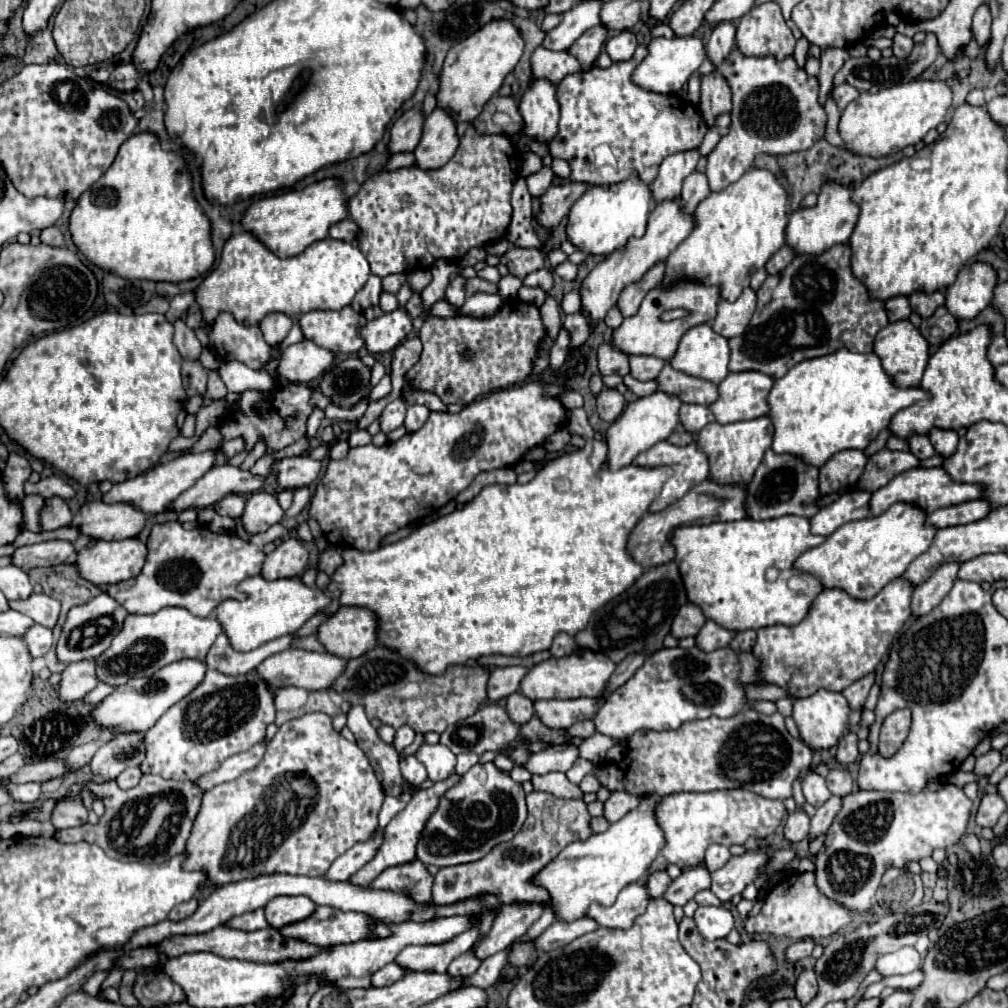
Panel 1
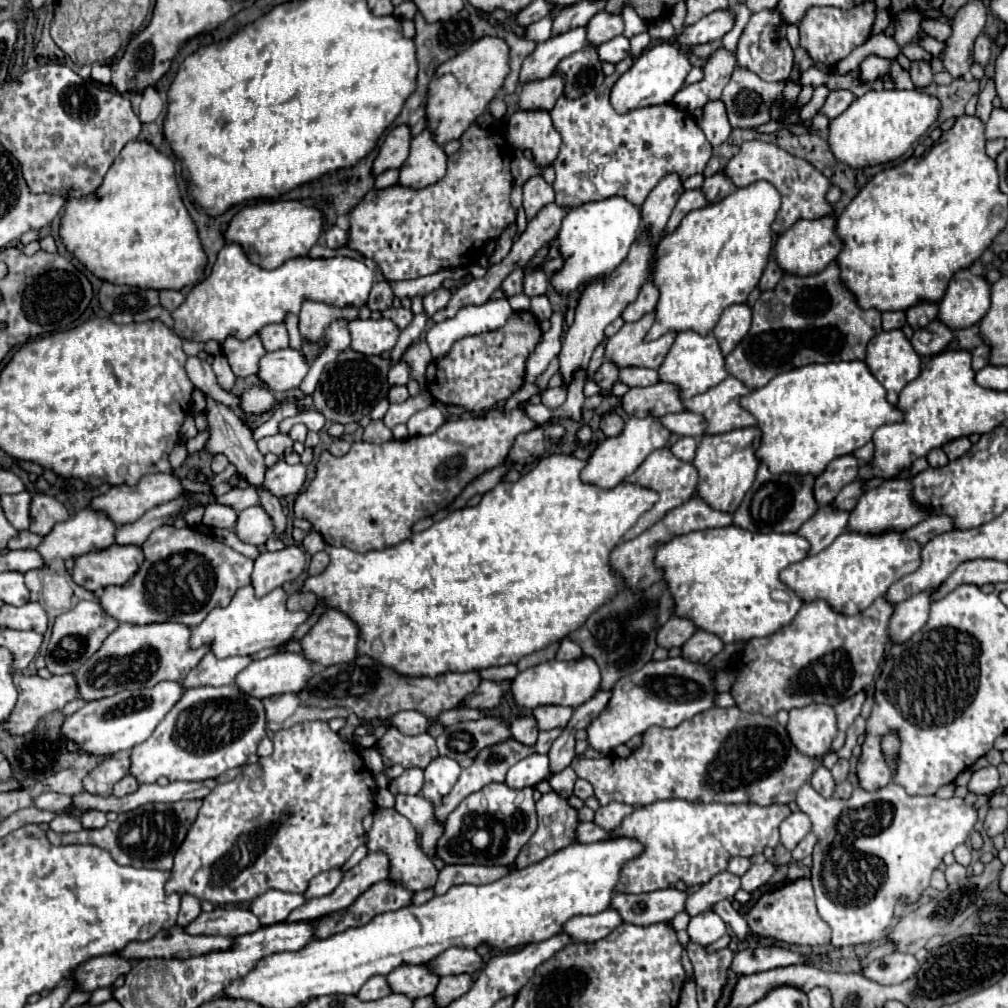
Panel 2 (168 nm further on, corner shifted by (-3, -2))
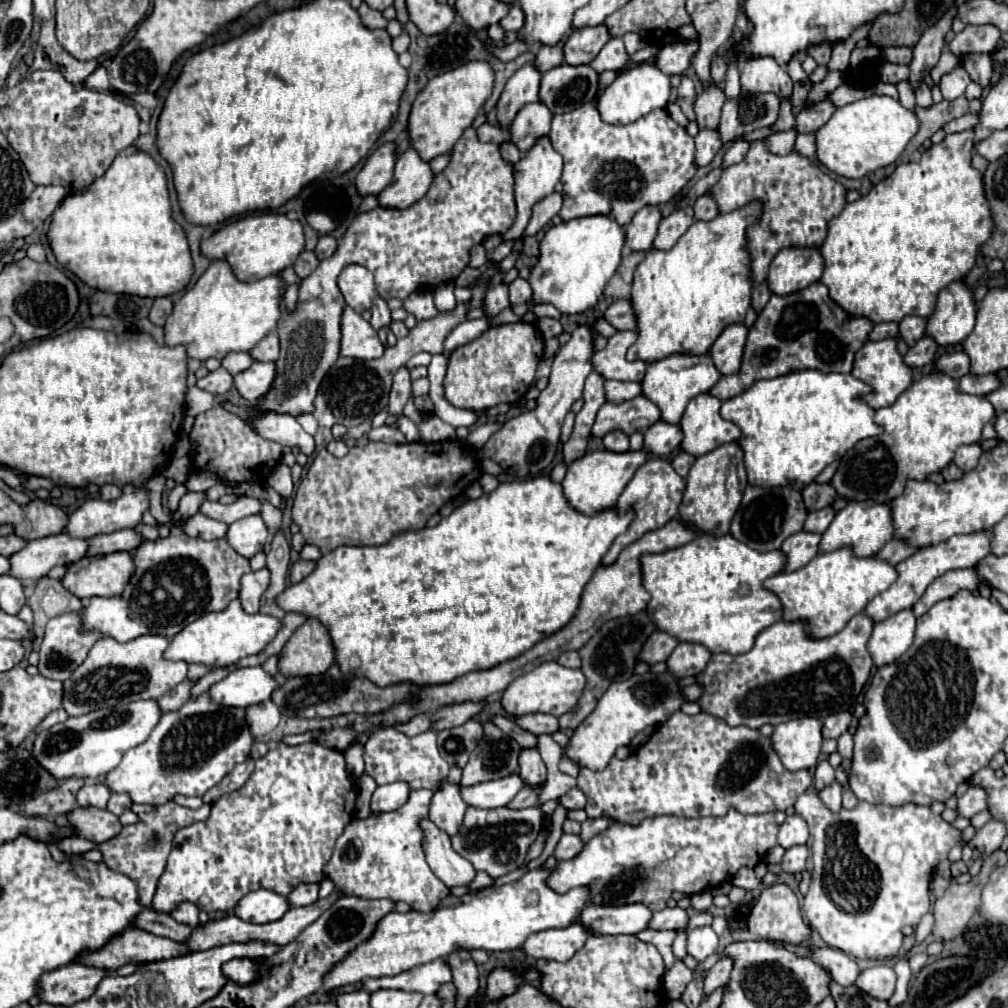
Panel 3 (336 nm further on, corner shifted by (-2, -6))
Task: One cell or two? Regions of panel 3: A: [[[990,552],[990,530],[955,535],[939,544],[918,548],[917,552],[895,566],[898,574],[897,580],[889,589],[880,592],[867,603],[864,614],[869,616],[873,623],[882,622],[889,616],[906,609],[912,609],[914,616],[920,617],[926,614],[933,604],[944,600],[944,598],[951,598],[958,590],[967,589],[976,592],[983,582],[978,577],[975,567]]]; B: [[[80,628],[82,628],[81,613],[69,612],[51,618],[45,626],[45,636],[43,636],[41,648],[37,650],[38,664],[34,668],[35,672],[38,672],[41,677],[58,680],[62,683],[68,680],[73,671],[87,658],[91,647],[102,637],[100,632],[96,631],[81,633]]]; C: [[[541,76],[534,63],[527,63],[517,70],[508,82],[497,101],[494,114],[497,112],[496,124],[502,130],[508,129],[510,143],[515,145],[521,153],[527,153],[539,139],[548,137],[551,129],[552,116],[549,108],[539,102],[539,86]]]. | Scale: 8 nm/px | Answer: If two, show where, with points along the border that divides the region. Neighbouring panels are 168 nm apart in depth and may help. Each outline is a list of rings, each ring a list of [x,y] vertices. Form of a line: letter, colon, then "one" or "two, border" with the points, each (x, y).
A: two, border (974, 568), (962, 567), (939, 575), (914, 602), (911, 606), (912, 608)
B: one
C: two, border (538, 101), (526, 104), (516, 114), (508, 128)

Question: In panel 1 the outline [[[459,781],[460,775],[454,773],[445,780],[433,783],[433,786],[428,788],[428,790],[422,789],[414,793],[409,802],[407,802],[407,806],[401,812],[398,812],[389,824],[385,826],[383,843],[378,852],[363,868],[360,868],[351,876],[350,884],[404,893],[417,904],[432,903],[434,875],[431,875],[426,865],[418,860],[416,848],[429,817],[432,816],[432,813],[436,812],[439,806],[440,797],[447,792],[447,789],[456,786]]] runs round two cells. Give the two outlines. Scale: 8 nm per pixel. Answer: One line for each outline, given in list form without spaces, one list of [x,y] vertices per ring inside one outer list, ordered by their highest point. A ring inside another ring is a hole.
[[[454,773],[445,780],[433,783],[433,786],[428,788],[428,790],[422,789],[414,793],[409,802],[407,802],[407,806],[405,806],[401,812],[398,812],[398,814],[391,819],[389,824],[385,826],[383,843],[378,849],[378,852],[376,852],[375,856],[373,856],[363,868],[360,868],[351,876],[350,884],[369,886],[383,870],[387,870],[387,868],[391,868],[392,866],[401,866],[402,864],[418,860],[416,848],[429,817],[432,816],[432,813],[436,812],[436,809],[439,806],[440,797],[447,792],[447,789],[456,786],[459,781],[460,775]]]
[[[420,860],[383,870],[371,888],[404,893],[417,904],[432,903],[433,877]]]

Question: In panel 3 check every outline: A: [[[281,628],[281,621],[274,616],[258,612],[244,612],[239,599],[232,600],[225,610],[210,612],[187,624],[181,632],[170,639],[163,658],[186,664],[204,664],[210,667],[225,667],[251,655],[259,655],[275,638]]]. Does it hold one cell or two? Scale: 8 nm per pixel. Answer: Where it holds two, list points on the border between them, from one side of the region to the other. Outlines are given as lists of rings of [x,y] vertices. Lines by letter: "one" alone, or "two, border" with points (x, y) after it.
A: one

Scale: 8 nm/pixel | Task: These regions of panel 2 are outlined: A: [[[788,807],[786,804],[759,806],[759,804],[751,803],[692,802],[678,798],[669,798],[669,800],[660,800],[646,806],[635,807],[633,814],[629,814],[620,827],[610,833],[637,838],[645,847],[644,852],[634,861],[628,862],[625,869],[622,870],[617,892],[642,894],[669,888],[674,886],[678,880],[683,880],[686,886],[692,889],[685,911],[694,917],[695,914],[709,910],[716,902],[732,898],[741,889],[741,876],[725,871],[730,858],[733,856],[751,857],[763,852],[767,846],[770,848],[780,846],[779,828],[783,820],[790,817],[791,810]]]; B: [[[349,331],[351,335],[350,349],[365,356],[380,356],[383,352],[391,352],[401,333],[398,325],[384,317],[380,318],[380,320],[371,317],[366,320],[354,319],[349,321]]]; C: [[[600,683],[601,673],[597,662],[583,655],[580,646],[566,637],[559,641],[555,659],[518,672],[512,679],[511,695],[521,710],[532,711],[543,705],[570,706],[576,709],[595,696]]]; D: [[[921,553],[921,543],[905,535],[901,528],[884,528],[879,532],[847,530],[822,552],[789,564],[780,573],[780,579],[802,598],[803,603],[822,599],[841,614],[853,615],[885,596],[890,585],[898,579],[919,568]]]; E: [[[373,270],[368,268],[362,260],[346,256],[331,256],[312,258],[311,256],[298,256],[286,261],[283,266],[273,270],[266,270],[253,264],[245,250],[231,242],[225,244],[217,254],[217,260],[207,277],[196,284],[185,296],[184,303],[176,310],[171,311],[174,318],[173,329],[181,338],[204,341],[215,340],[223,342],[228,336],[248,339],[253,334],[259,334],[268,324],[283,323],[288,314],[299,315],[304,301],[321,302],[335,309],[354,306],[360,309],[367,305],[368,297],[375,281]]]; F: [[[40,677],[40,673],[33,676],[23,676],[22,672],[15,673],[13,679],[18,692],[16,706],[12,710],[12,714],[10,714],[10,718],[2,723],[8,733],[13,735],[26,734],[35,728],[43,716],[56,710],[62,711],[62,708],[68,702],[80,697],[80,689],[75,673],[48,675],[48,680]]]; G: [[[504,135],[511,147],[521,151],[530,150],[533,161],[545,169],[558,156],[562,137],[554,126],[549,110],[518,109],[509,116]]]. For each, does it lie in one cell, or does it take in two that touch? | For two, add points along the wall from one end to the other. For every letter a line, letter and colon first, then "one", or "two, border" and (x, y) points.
A: two, border (724, 871), (719, 871), (707, 881), (692, 889)
B: one
C: two, border (582, 655), (572, 660), (555, 659)
D: one
E: one
F: one
G: one

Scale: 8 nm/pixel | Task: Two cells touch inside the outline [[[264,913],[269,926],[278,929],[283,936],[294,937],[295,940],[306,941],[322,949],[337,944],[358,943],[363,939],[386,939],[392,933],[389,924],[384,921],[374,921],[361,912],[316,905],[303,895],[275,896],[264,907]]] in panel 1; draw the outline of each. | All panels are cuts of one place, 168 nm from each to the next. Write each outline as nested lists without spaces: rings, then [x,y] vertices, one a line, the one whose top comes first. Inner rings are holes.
[[[275,896],[264,907],[264,913],[269,926],[278,929],[300,923],[307,916],[314,915],[315,908],[317,905],[307,896]]]
[[[317,905],[314,915],[307,916],[300,923],[287,924],[286,927],[278,928],[278,932],[286,937],[294,937],[295,940],[306,941],[322,949],[337,944],[358,943],[363,939],[386,939],[391,935],[388,923],[374,921],[373,918],[361,912],[340,911],[338,908]]]

